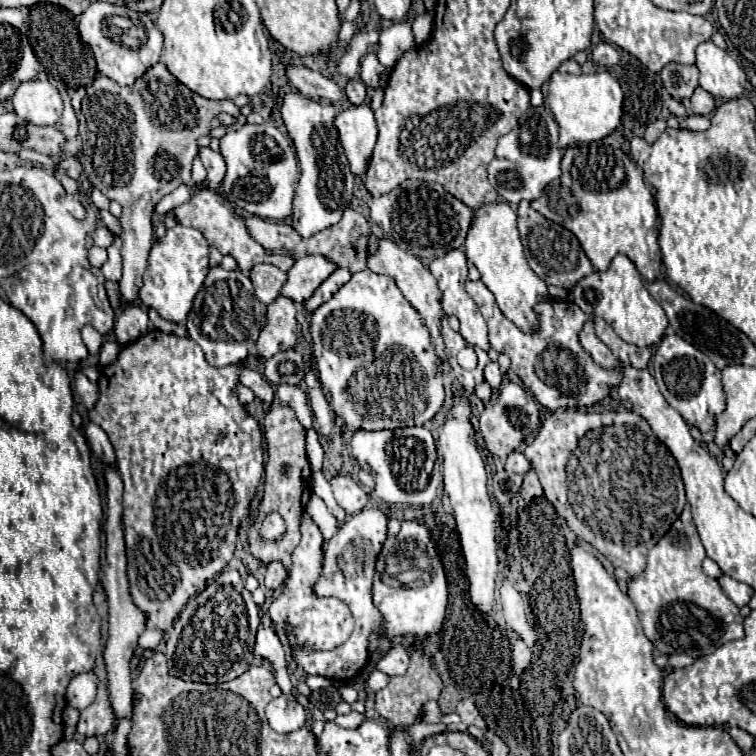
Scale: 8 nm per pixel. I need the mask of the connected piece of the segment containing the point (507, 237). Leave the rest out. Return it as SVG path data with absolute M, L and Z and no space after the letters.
M507 202L481 204L473 212L473 222L463 244L467 260L475 264L481 274L481 282L493 292L501 312L517 324L521 330L531 332L537 324L537 314L533 314L533 304L547 298L547 284L535 276L535 272L525 262L523 246L517 232L517 214Z

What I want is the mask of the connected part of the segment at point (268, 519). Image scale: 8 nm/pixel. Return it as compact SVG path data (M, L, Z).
M271 512L265 516L263 524L261 524L261 530L259 530L259 536L263 540L281 540L285 534L285 522L281 518L281 514L277 512Z

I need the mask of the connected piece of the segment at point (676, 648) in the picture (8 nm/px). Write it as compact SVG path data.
M685 506L683 514L673 522L669 532L649 550L647 568L629 582L627 594L639 612L643 632L653 642L655 650L659 650L661 654L667 654L667 656L669 654L687 654L691 658L699 658L699 656L711 654L713 650L717 650L717 646L723 646L725 642L737 640L745 634L739 608L723 594L723 590L719 588L719 582L715 578L709 578L701 570L703 558L705 558L705 548L701 546L701 540L693 526L691 508Z

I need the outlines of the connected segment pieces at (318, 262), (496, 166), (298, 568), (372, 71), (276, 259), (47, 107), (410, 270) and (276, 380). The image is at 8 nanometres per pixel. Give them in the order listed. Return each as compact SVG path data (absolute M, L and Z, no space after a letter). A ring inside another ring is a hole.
M307 254L299 258L295 266L287 272L289 280L279 294L295 302L305 302L321 286L321 282L327 276L331 276L335 270L337 270L337 264L333 264L329 258L321 254Z
M529 108L519 124L505 136L499 138L495 158L489 164L489 182L497 194L509 204L519 204L521 200L535 200L541 196L543 188L561 176L561 148L559 148L559 126L549 112L549 108Z
M309 514L303 516L301 522L301 542L293 552L293 568L287 576L285 590L277 600L271 602L269 606L269 616L273 622L277 622L277 628L283 630L289 638L291 646L297 644L309 644L319 650L331 650L333 646L339 646L349 638L353 632L353 616L349 608L337 600L337 598L313 598L311 586L317 582L319 572L321 572L321 560L323 560L323 538L319 528L311 522Z
M367 54L367 56L363 58L363 62L361 62L361 80L363 80L367 86L375 88L375 86L381 84L381 80L379 80L379 72L381 72L381 70L383 70L383 68L381 68L381 64L377 62L377 56L375 56L375 54Z
M209 188L197 190L197 192L191 196L191 200L185 202L183 206L177 206L177 208L173 210L173 214L175 214L177 222L201 230L203 236L207 238L207 242L209 242L211 246L215 246L221 254L231 254L231 256L237 260L237 264L239 264L239 268L241 268L243 272L249 272L251 266L253 266L253 264L259 264L259 262L269 262L269 264L281 268L283 272L287 272L287 270L293 266L293 262L295 262L293 258L287 258L287 256L267 256L265 250L263 250L263 246L257 244L257 242L247 234L247 228L245 228L245 224L243 224L243 218L239 218L239 216L235 214L235 208L231 206L231 202L229 202L227 198L223 198L217 190L209 190Z
M41 76L21 82L13 96L13 110L27 122L47 126L55 124L63 112L63 102L55 84Z
M383 238L379 240L379 250L375 256L367 258L367 268L373 270L375 274L385 274L391 276L395 280L395 284L399 286L399 290L403 292L403 296L407 298L407 302L419 312L419 316L423 318L429 334L431 334L431 344L435 348L435 356L437 356L437 364L439 364L439 372L445 376L451 372L451 364L447 360L447 352L445 352L445 344L441 338L441 292L437 288L437 280L433 278L433 274L421 264L419 258L415 258L413 254L403 252L391 238Z
M285 350L275 354L265 362L263 376L271 386L279 384L291 384L297 386L301 384L301 378L305 376L305 360L297 350Z

